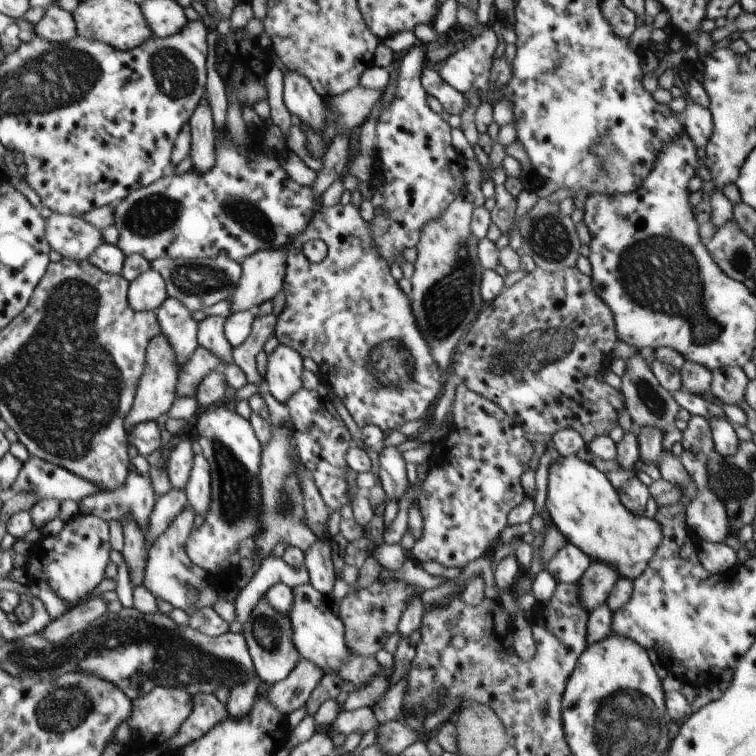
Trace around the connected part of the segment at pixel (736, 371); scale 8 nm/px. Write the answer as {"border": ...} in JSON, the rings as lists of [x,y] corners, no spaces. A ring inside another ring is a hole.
{"border":[[[726,367],[712,371],[710,396],[724,405],[738,405],[745,400],[746,387],[750,380],[740,367]]]}

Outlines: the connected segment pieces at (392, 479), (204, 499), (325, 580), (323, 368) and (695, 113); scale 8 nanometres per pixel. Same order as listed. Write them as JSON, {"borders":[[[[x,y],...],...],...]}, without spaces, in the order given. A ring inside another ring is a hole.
{"borders":[[[[377,447],[380,455],[380,485],[390,501],[399,501],[411,485],[406,476],[406,462],[396,447]]],[[[195,454],[191,475],[184,489],[195,515],[206,516],[211,503],[211,468],[204,455]]],[[[317,538],[305,552],[304,565],[309,572],[309,583],[318,592],[330,596],[336,578],[330,544]]],[[[350,202],[347,205],[338,203],[333,207],[320,207],[315,212],[307,229],[289,244],[286,252],[286,272],[282,287],[286,301],[283,310],[277,316],[275,331],[273,332],[280,344],[294,349],[300,353],[300,356],[310,357],[310,360],[314,360],[318,364],[319,375],[331,385],[333,392],[340,398],[342,404],[346,406],[350,416],[352,416],[359,428],[363,428],[367,424],[374,424],[383,433],[388,434],[394,430],[398,430],[400,426],[409,420],[412,422],[412,420],[424,418],[426,412],[428,412],[428,408],[430,408],[430,404],[436,400],[436,396],[440,394],[440,390],[444,386],[443,370],[439,368],[438,363],[434,360],[429,344],[419,331],[416,319],[413,317],[414,313],[412,312],[408,296],[402,291],[402,288],[398,285],[398,281],[390,273],[391,264],[379,255],[374,244],[372,227],[369,225],[369,222],[362,219],[359,206]],[[316,238],[322,239],[322,242],[325,242],[327,246],[327,255],[320,263],[309,262],[308,258],[302,253],[302,245],[306,241]]],[[[682,95],[686,99],[686,121],[684,122],[684,130],[690,135],[694,144],[698,147],[706,146],[710,135],[713,133],[713,118],[710,108],[706,108],[696,104],[692,99]]]]}

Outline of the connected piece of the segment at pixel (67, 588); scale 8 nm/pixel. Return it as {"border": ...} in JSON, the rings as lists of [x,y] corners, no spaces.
{"border":[[[79,512],[64,523],[59,534],[44,536],[36,547],[26,565],[30,577],[38,581],[44,578],[55,595],[66,604],[84,602],[84,598],[88,598],[104,580],[104,570],[111,562],[108,521]]]}

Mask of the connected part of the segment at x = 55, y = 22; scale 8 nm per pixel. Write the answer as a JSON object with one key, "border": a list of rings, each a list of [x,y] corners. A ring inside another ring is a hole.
{"border":[[[54,3],[46,8],[46,14],[36,24],[38,36],[51,43],[65,43],[77,35],[73,13]]]}

